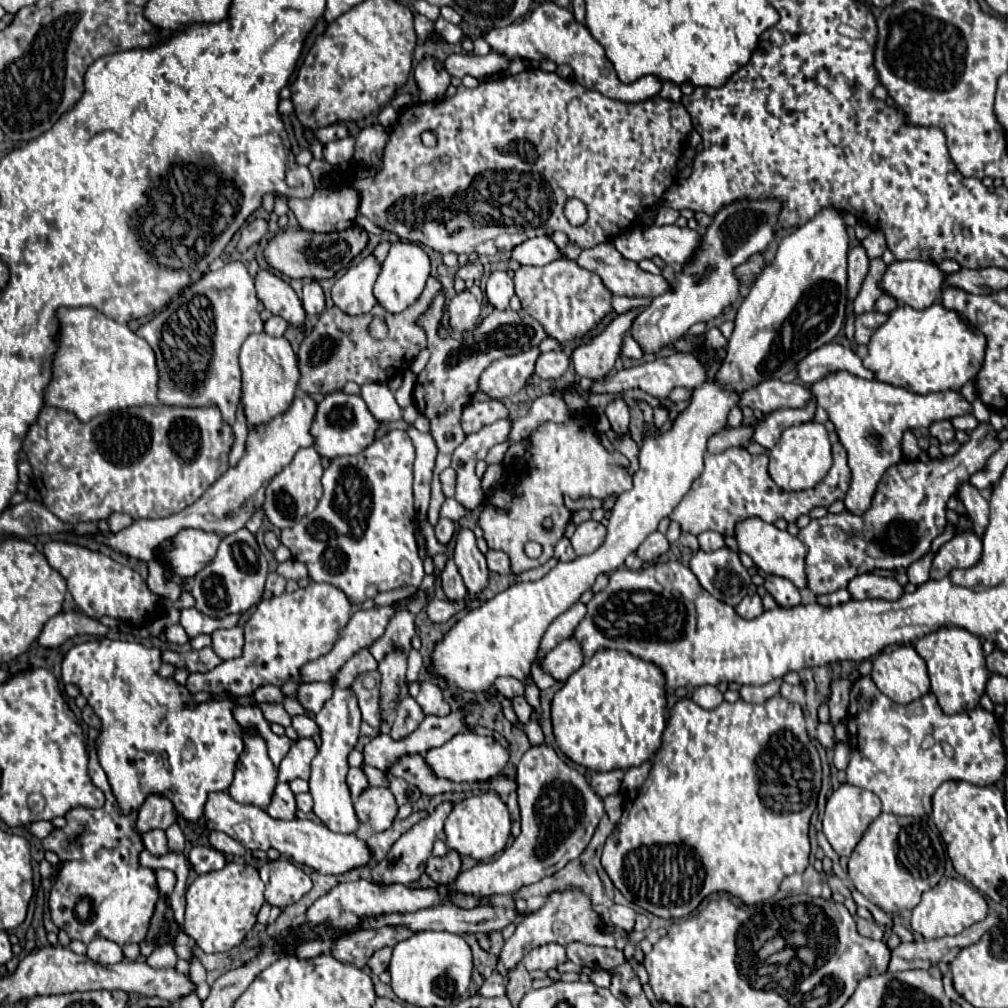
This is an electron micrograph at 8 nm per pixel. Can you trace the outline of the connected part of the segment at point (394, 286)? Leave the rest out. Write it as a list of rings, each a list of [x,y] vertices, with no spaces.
[[[394,243],[390,247],[390,253],[388,253],[388,257],[382,265],[382,271],[378,275],[378,281],[374,285],[374,297],[376,297],[378,305],[382,305],[388,313],[402,313],[412,303],[416,303],[416,299],[420,297],[420,293],[426,285],[428,275],[430,275],[430,259],[418,245]]]

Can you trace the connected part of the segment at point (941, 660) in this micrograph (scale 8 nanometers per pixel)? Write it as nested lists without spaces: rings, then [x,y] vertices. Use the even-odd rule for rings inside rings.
[[[950,627],[940,629],[936,633],[924,635],[916,641],[914,649],[928,665],[928,675],[932,683],[932,693],[936,695],[940,707],[944,713],[954,715],[966,709],[972,709],[980,703],[980,697],[984,695],[986,681],[990,677],[990,671],[986,669],[982,643],[976,635],[962,627]]]

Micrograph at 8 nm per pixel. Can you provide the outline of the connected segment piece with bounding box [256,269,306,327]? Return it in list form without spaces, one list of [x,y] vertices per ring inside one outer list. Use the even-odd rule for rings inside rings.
[[[260,269],[256,275],[256,291],[268,311],[284,317],[290,325],[302,327],[306,313],[296,291],[282,277],[270,273],[268,269]]]

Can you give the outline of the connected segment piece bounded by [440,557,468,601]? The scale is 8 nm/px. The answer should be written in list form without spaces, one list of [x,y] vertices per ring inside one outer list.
[[[448,557],[446,567],[444,567],[444,571],[442,571],[440,577],[442,577],[444,593],[446,593],[446,597],[448,597],[450,601],[460,601],[460,599],[464,599],[464,595],[466,595],[468,591],[466,591],[466,585],[464,585],[464,581],[462,581],[462,575],[460,575],[460,571],[458,571],[458,567],[456,567],[456,563],[454,563],[452,557]]]

